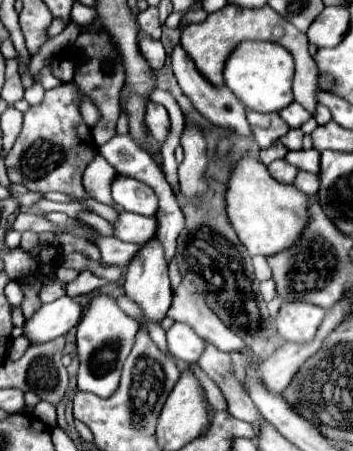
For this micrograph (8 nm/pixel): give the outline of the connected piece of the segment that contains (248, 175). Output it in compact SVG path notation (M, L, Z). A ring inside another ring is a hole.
M250 157L242 159L236 165L228 181L226 211L230 223L234 225L242 245L246 245L250 255L272 257L276 253L294 247L300 241L310 221L308 205L310 205L310 197L306 193L298 191L294 185L278 183L276 179L270 177L266 165Z

